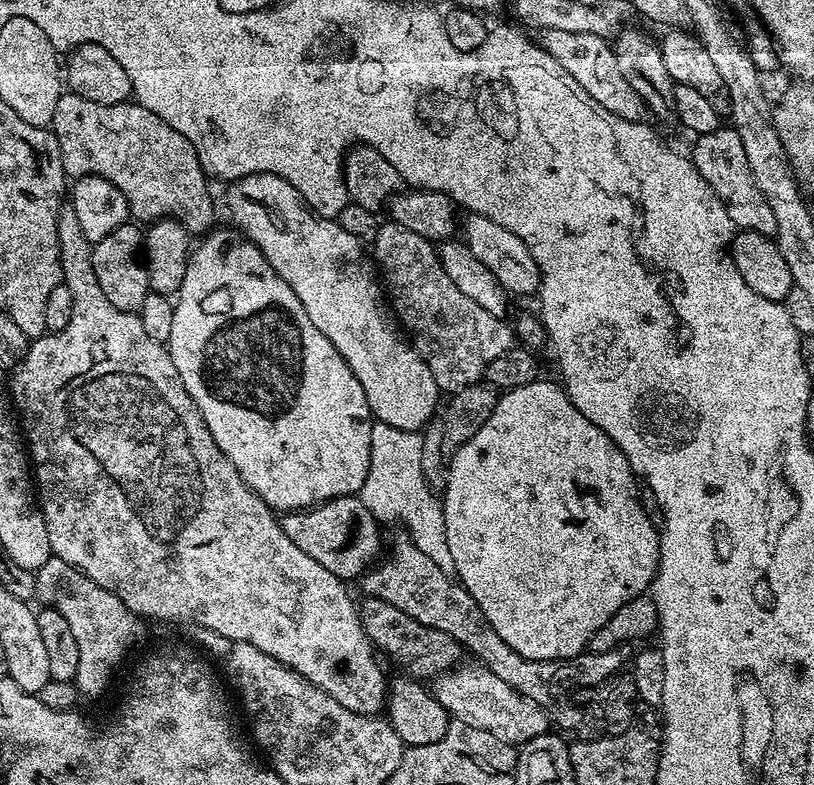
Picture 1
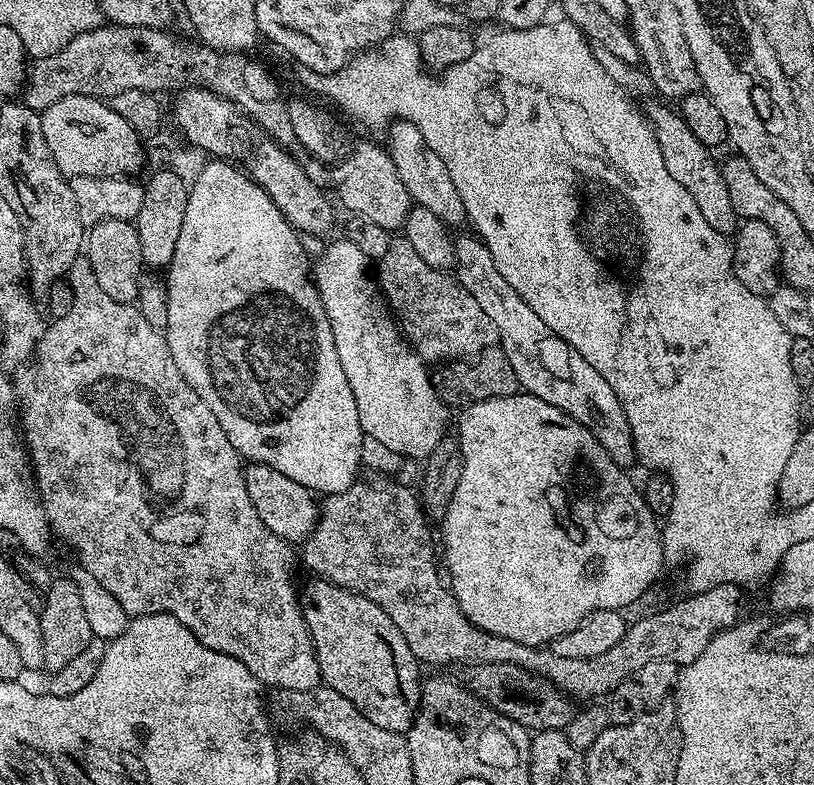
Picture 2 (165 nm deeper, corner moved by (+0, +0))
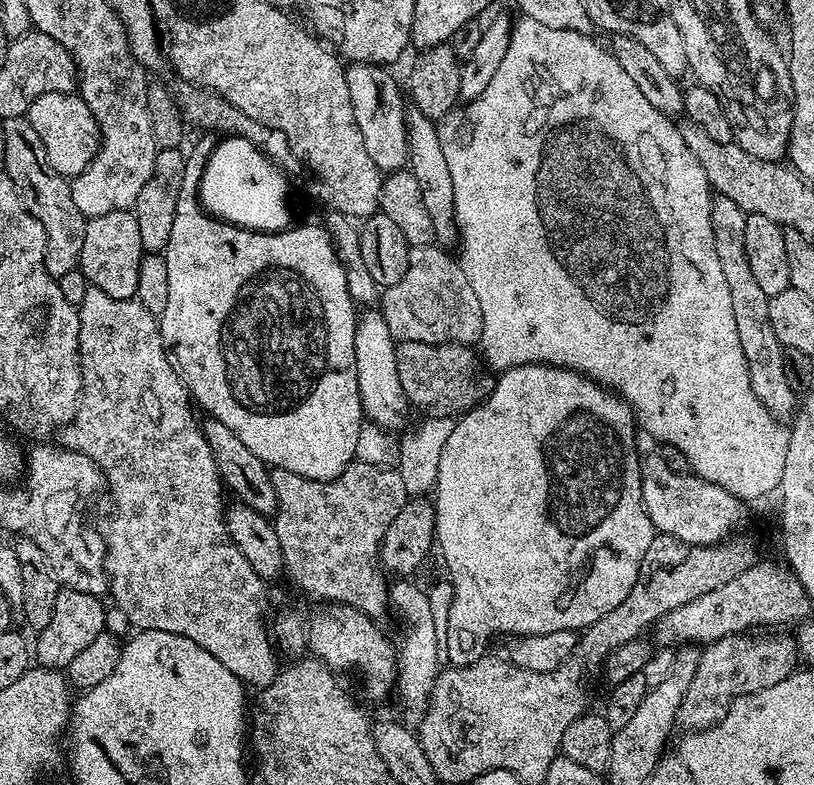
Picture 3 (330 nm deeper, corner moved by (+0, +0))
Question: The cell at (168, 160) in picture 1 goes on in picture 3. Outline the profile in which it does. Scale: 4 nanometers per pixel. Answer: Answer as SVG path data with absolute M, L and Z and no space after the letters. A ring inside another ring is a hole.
M51 92L42 94L42 98L34 98L34 102L26 113L30 126L42 138L42 146L46 146L48 165L65 178L82 174L82 170L96 157L100 149L102 135L101 121L94 118L90 106L79 94L70 92Z

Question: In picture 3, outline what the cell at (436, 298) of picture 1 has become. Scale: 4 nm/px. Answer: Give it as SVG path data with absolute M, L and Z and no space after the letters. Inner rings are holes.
M432 244L409 247L406 274L402 274L402 278L394 286L383 289L378 308L383 312L386 326L390 326L390 334L397 342L413 340L422 343L472 346L479 341L482 334L482 306L478 306L478 294L461 270L459 259Z

